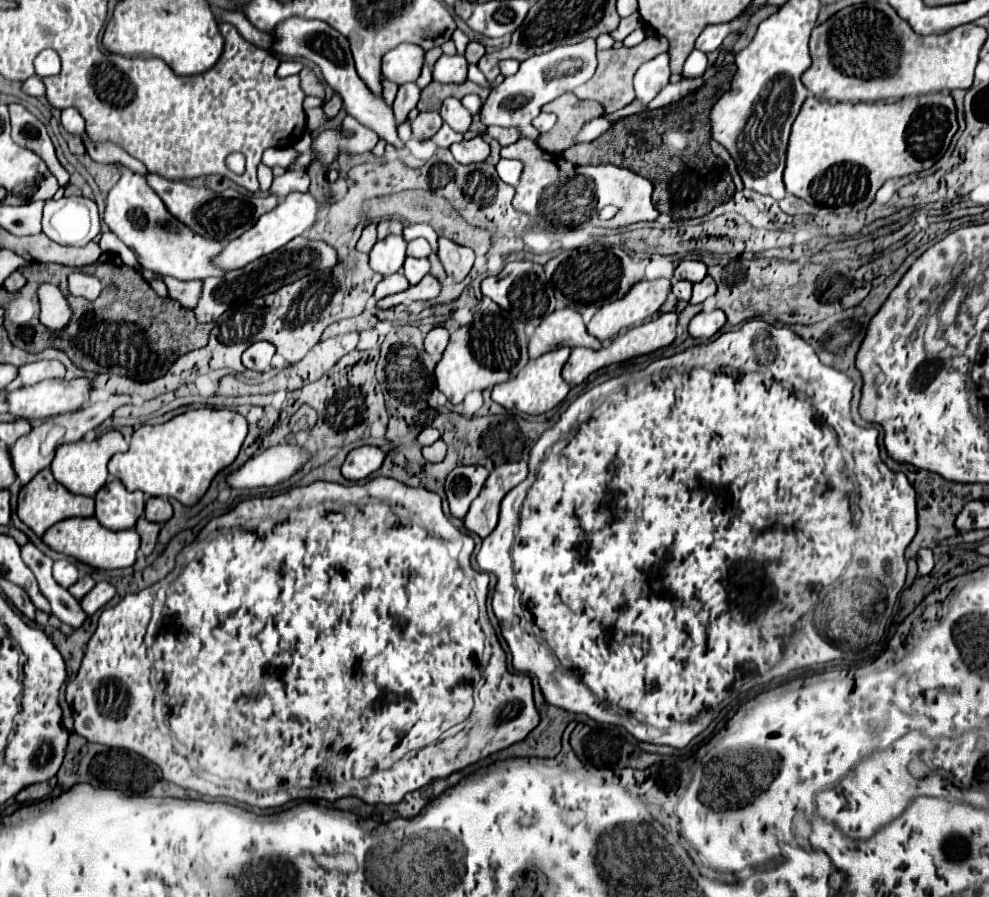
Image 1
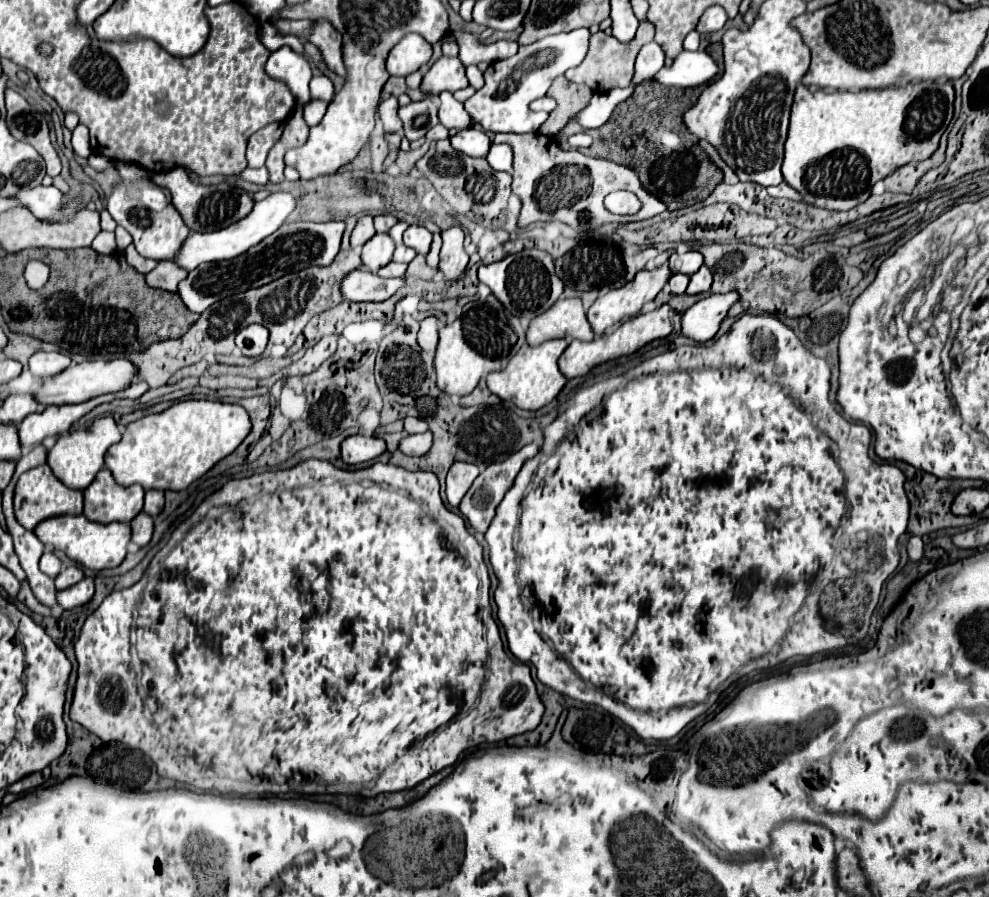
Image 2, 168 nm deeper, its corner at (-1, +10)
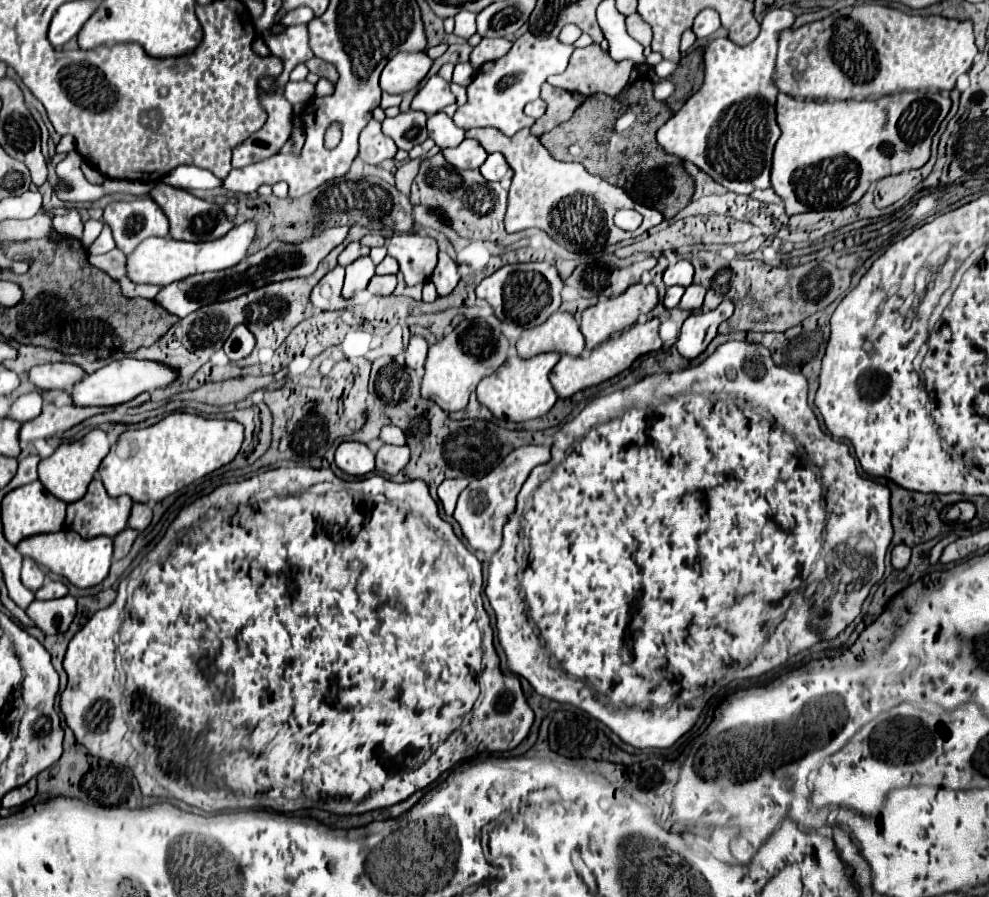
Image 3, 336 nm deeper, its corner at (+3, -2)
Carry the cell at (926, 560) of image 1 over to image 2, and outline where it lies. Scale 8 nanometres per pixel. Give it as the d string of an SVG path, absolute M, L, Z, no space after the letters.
M912 536L908 542L908 556L912 562L918 562L924 556L924 542L920 536Z

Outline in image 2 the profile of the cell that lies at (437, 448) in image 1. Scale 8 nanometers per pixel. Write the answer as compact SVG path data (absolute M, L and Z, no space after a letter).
M432 432L412 434L400 442L400 452L404 452L406 456L424 456L432 448L432 440Z

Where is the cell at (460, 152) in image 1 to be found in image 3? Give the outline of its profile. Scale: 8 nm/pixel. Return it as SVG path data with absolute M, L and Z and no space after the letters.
M464 140L460 146L456 148L446 148L444 150L444 158L448 160L448 164L462 168L462 170L478 170L484 160L488 158L486 150L476 142L476 140Z

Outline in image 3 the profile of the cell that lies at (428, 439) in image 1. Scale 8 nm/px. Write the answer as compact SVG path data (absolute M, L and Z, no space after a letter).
M390 424L380 430L380 440L382 440L384 444L398 444L398 446L406 444L404 432L402 432L400 428L396 428L396 426L390 426Z

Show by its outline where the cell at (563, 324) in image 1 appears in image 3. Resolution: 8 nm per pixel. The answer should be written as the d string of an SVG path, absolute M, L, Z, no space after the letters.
M554 312L544 324L524 330L516 342L516 350L520 358L532 358L542 352L580 356L584 350L584 336L572 314Z

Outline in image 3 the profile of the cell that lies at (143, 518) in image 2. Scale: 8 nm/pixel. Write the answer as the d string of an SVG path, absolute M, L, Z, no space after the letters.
M126 528L118 536L114 536L114 560L120 560L130 552L130 546L136 540L136 536L138 532L132 528Z

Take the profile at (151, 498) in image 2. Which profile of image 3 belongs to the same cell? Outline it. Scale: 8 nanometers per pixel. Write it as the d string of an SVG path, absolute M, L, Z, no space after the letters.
M134 504L130 518L128 518L128 526L134 530L144 530L152 520L152 508L148 504Z

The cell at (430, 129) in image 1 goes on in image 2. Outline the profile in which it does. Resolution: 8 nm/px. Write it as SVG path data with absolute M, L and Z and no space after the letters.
M432 98L410 102L400 108L400 120L404 122L404 136L408 140L418 140L438 124L438 104Z

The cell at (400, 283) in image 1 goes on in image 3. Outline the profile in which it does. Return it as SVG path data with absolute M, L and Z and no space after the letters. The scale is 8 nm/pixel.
M374 276L368 282L368 292L370 294L380 294L380 296L388 296L392 294L396 288L396 276Z

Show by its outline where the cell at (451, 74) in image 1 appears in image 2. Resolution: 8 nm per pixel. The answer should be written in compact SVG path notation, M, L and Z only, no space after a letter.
M442 56L438 58L432 68L426 72L420 90L424 92L456 92L460 88L468 86L468 78L466 78L466 68L460 62L460 58L452 58L452 56Z

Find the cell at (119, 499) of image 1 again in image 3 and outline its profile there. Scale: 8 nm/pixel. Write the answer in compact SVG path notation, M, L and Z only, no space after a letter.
M96 476L88 486L86 496L68 504L66 528L74 530L82 538L114 538L126 528L132 504L130 496L108 496L102 480Z

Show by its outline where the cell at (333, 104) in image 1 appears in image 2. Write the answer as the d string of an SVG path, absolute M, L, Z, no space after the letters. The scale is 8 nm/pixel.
M310 100L306 106L304 106L304 120L308 126L314 126L316 122L322 120L324 112L328 108L328 102L326 100Z

